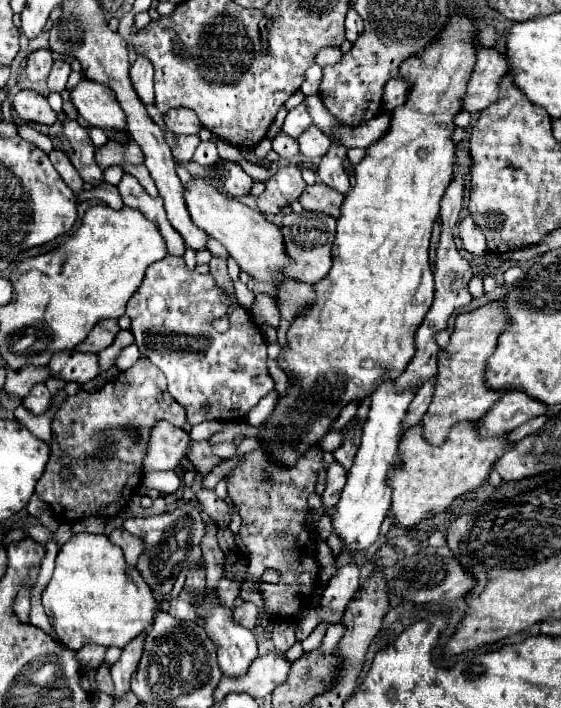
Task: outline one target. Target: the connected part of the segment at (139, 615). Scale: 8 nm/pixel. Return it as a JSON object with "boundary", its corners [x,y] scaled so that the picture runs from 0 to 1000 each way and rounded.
{"boundary":[[[132,754],[107,774],[100,785],[96,814],[75,836],[75,853],[93,887],[100,890],[107,904],[128,918],[143,918],[150,910],[221,915],[232,904],[271,887],[275,870],[282,864],[282,850],[271,842],[271,833],[264,831],[264,825],[257,825],[257,816],[242,808],[242,802],[225,797],[217,777],[189,757],[171,754]]]}

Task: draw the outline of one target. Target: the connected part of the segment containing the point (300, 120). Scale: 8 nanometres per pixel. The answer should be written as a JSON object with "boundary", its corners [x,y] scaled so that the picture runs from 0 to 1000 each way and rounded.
{"boundary":[[[538,144],[535,150],[528,150],[524,155],[513,158],[503,184],[506,184],[513,192],[531,195],[549,178],[556,178],[556,164],[549,164],[549,153],[542,153],[542,144]]]}

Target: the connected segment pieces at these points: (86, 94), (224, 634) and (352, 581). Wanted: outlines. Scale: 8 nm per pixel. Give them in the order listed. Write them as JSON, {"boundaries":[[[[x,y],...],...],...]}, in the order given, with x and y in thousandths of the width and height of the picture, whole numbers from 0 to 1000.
{"boundaries":[[[[146,110],[135,124],[128,124],[128,141],[139,161],[164,178],[196,181],[225,186],[225,164],[203,138],[200,127],[178,116]]],[[[367,833],[364,845],[353,850],[353,867],[367,876],[364,887],[367,895],[374,898],[374,904],[385,910],[385,921],[389,921],[389,938],[399,955],[406,958],[421,958],[421,955],[435,955],[435,949],[442,949],[442,944],[449,941],[449,932],[460,929],[460,910],[453,901],[453,893],[424,884],[414,879],[414,864],[399,856],[389,853],[385,839],[378,833]]],[[[617,794],[602,802],[602,808],[588,816],[574,836],[574,867],[570,876],[606,879],[617,853],[631,845],[642,831],[642,799],[631,794]]]]}

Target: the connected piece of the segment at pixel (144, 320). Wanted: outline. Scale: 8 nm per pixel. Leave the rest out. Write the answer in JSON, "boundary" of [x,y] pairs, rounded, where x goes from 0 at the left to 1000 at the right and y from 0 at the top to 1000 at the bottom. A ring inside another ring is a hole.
{"boundary":[[[299,359],[292,367],[267,373],[250,407],[228,424],[225,444],[235,452],[235,469],[242,475],[250,497],[296,528],[299,554],[332,576],[332,588],[342,602],[364,593],[403,596],[417,590],[439,590],[446,576],[453,576],[463,562],[471,562],[492,548],[492,540],[478,525],[478,486],[463,463],[449,455],[449,449],[431,432],[406,441],[406,421],[385,404],[378,390],[332,381],[328,364]],[[403,444],[410,444],[410,463],[403,472],[389,472],[378,455]]]}

